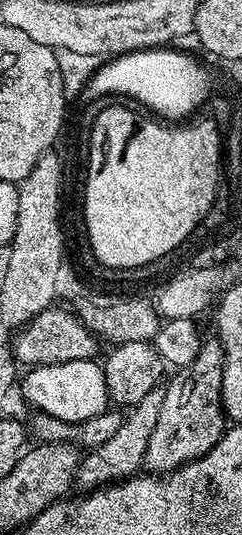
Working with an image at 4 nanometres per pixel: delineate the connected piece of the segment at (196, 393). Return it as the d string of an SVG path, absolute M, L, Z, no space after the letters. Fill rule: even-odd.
M201 342L198 357L190 365L179 368L172 380L167 380L162 409L150 446L146 448L144 467L152 473L177 471L182 465L210 453L226 430L226 416L222 405L222 369L224 351L219 342ZM225 422L225 423L224 423Z

